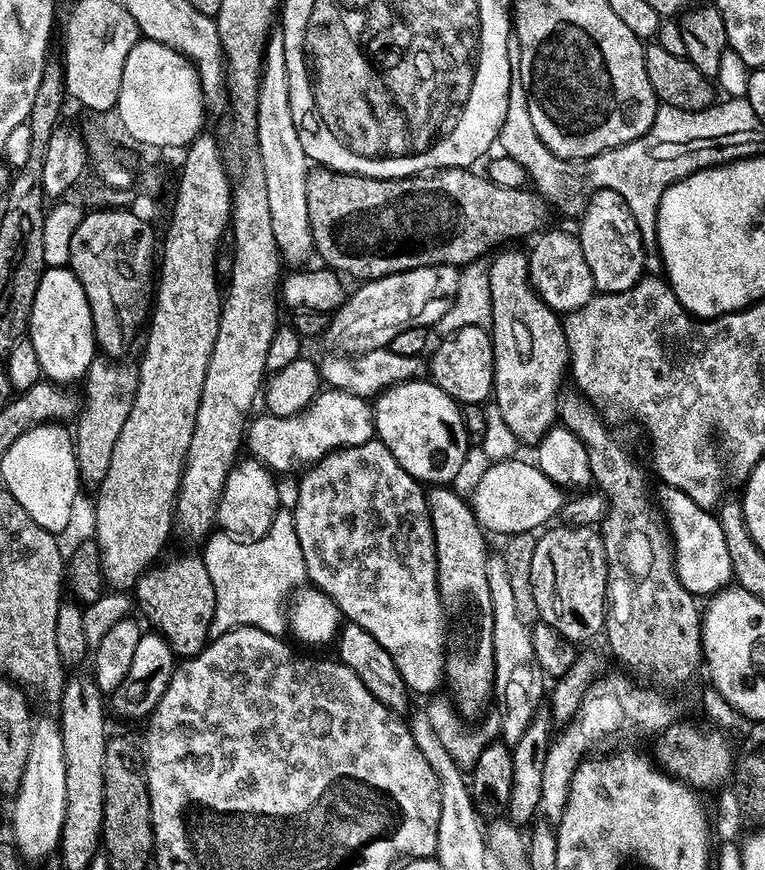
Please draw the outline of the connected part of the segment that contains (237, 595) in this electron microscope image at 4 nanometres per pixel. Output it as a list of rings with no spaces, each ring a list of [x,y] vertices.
[[[282,510],[270,528],[270,534],[260,540],[244,541],[225,532],[216,532],[209,537],[205,546],[202,557],[216,590],[216,616],[211,637],[216,639],[240,628],[256,628],[271,636],[283,637],[289,629],[287,602],[293,597],[295,590],[303,587],[308,580],[305,556],[297,536],[295,515],[291,511]]]

